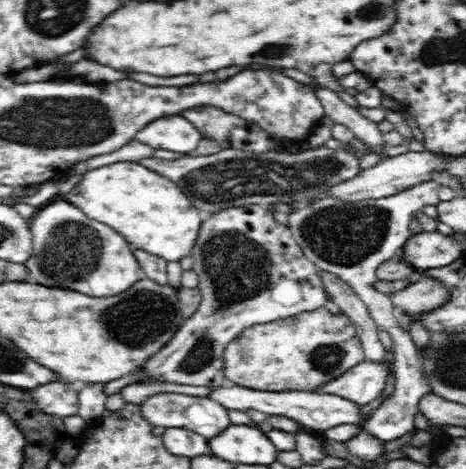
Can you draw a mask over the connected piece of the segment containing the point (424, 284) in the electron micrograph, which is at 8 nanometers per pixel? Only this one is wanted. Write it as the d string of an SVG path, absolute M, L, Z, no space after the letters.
M422 277L414 284L387 294L395 307L411 314L424 312L441 304L448 298L448 291L436 280Z

